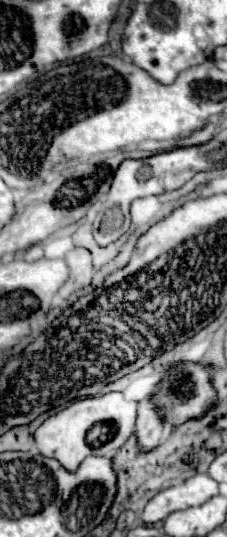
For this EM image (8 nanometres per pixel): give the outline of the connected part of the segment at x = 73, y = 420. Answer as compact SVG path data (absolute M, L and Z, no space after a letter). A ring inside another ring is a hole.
M110 392L104 396L96 396L96 398L86 398L86 400L78 400L74 404L70 404L68 408L64 408L62 412L50 416L34 434L38 450L48 456L48 458L56 458L66 470L76 470L80 466L80 462L86 456L112 456L134 432L134 424L136 424L136 412L138 412L138 404L136 402L128 402L124 398L122 392ZM98 424L114 424L116 432L114 438L106 438L106 442L98 448L94 448L88 440L86 434L88 430Z

